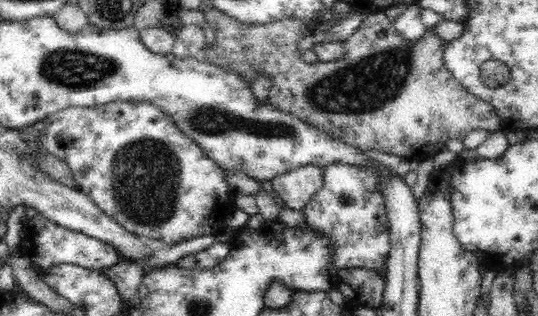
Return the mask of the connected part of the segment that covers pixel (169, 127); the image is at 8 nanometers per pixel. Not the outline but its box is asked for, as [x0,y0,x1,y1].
[37,100,236,245]

